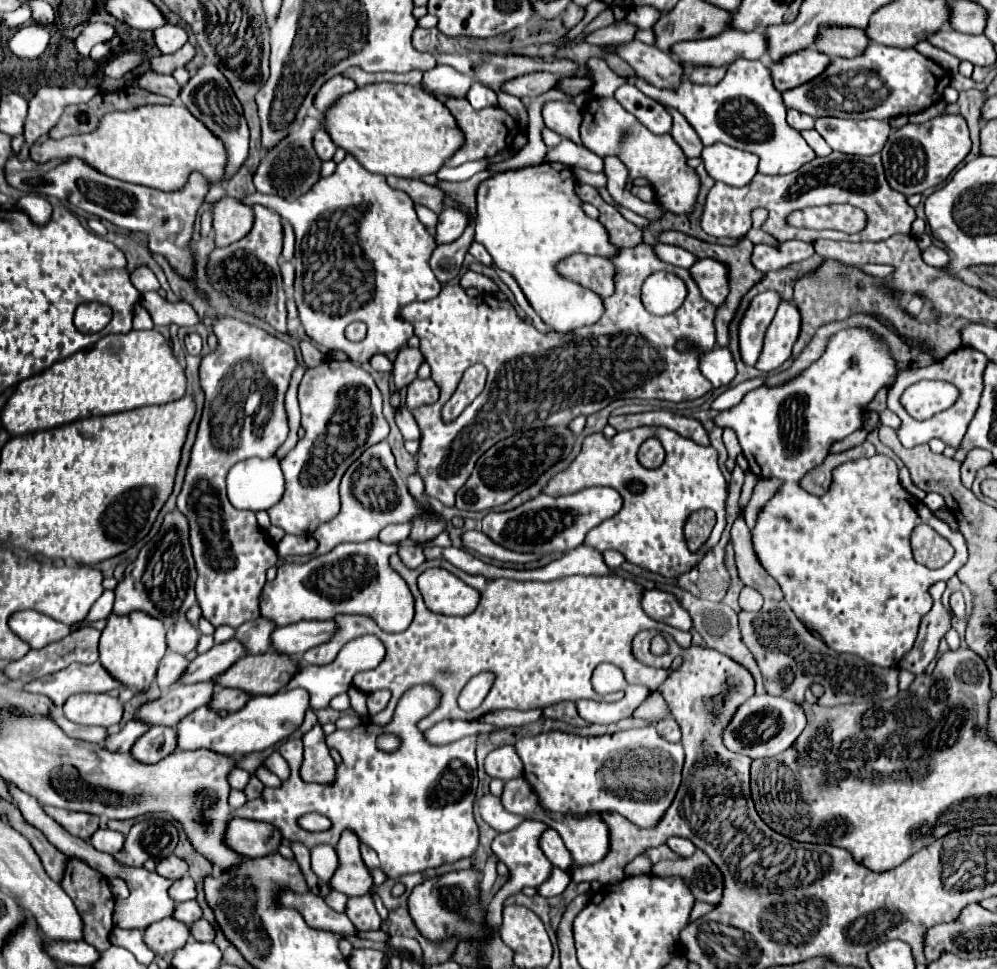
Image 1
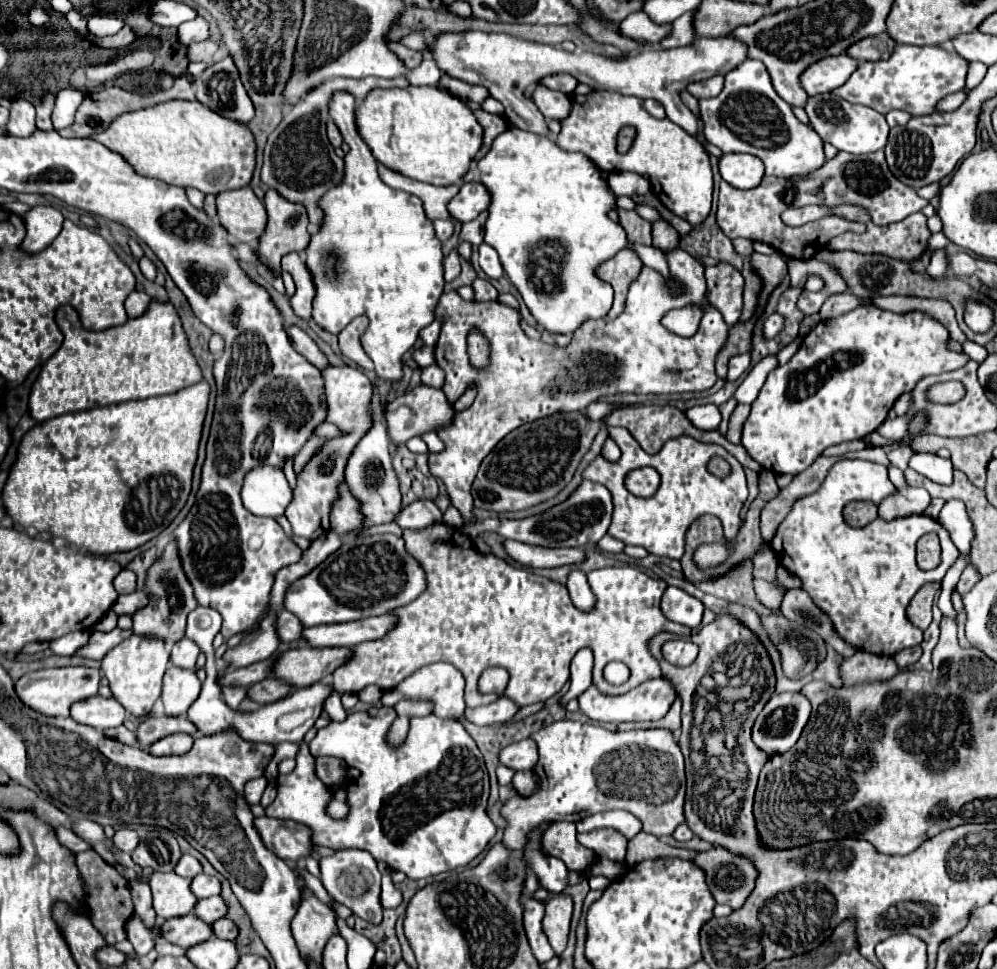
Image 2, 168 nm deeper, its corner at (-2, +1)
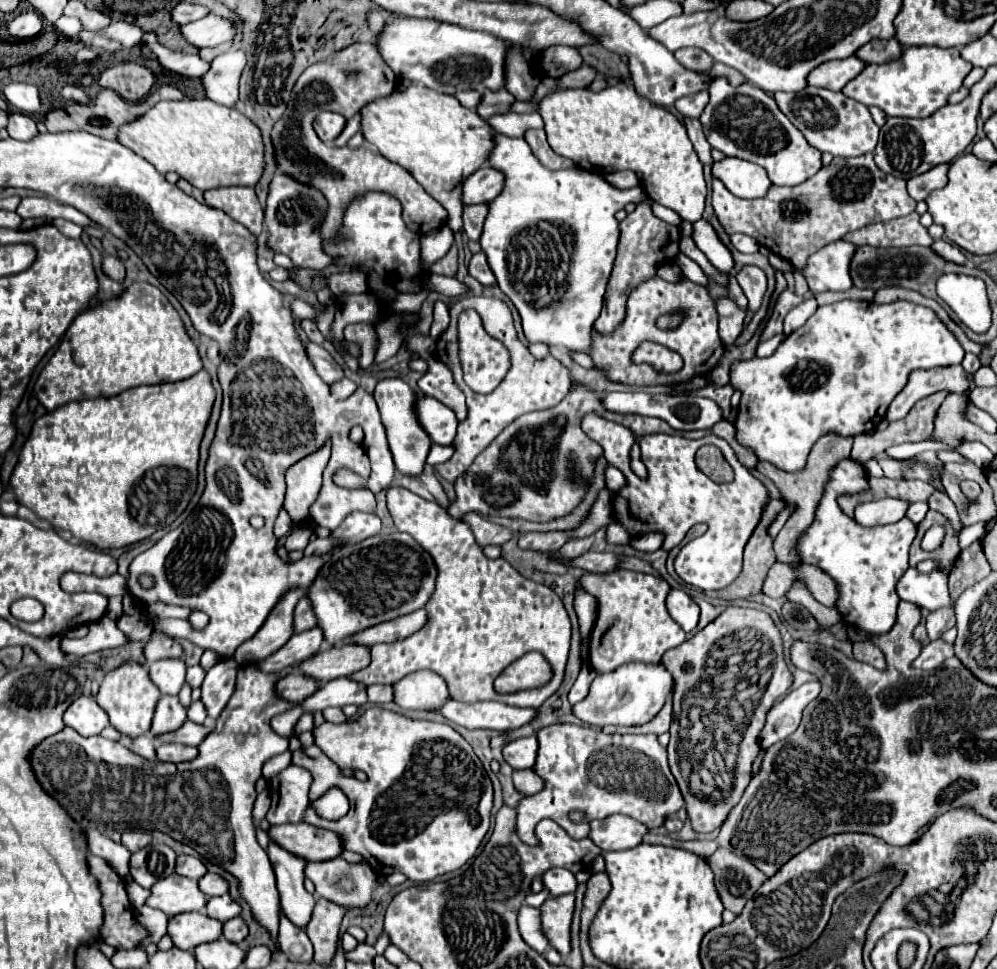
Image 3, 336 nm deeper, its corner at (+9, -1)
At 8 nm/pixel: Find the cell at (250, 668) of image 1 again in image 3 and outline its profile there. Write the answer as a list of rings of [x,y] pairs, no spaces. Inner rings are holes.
[[[335,645],[327,647],[313,657],[301,661],[297,669],[321,683],[327,683],[337,677],[349,677],[351,673],[367,667],[369,663],[369,647],[363,645]]]

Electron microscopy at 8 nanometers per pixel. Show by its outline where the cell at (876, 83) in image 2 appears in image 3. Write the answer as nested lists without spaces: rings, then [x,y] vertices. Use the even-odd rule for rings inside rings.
[[[903,47],[903,53],[899,59],[883,65],[867,65],[855,79],[851,79],[841,91],[855,99],[861,101],[863,105],[879,107],[883,109],[889,117],[929,117],[933,115],[939,107],[947,103],[947,97],[957,91],[965,79],[965,75],[971,71],[971,63],[963,61],[959,51],[955,47],[941,49],[941,47]]]

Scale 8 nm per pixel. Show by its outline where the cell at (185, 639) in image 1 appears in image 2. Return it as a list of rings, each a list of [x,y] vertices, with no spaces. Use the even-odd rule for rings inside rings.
[[[184,639],[184,641],[178,641],[178,643],[172,647],[170,661],[172,661],[172,665],[182,667],[182,669],[194,669],[198,653],[200,653],[198,645],[196,645],[194,641],[190,641],[190,639]]]

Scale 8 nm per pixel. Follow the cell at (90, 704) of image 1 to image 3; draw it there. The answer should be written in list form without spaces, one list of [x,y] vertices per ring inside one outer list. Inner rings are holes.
[[[93,697],[75,699],[67,707],[67,711],[63,715],[63,721],[65,721],[67,727],[75,729],[83,737],[99,735],[109,725],[107,713],[97,705],[97,701]]]

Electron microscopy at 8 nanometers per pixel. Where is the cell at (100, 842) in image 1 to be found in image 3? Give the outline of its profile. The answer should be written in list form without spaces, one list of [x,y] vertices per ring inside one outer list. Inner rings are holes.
[[[133,829],[133,831],[123,831],[121,835],[121,845],[127,847],[131,853],[147,847],[151,843],[151,833],[147,831],[139,831],[139,829]]]

